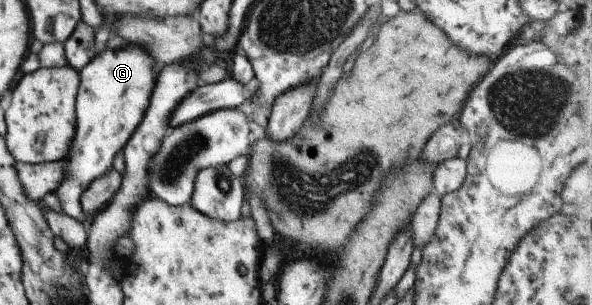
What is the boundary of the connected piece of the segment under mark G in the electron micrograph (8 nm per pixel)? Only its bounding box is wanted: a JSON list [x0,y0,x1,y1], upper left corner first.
[54,47,153,223]

